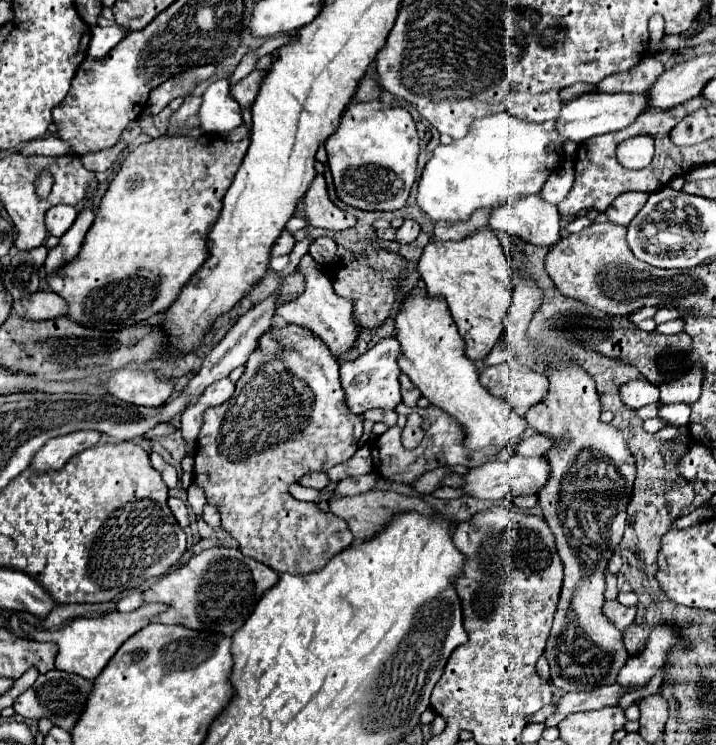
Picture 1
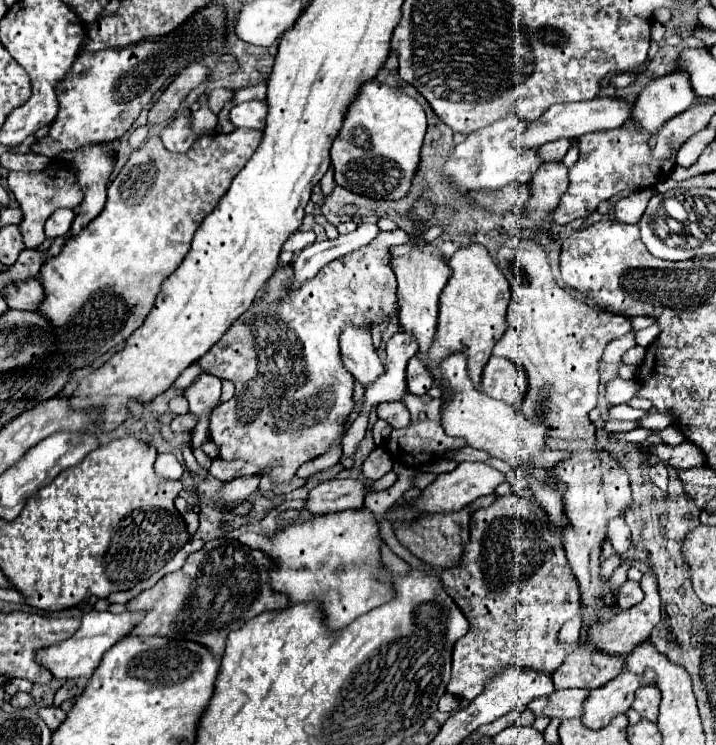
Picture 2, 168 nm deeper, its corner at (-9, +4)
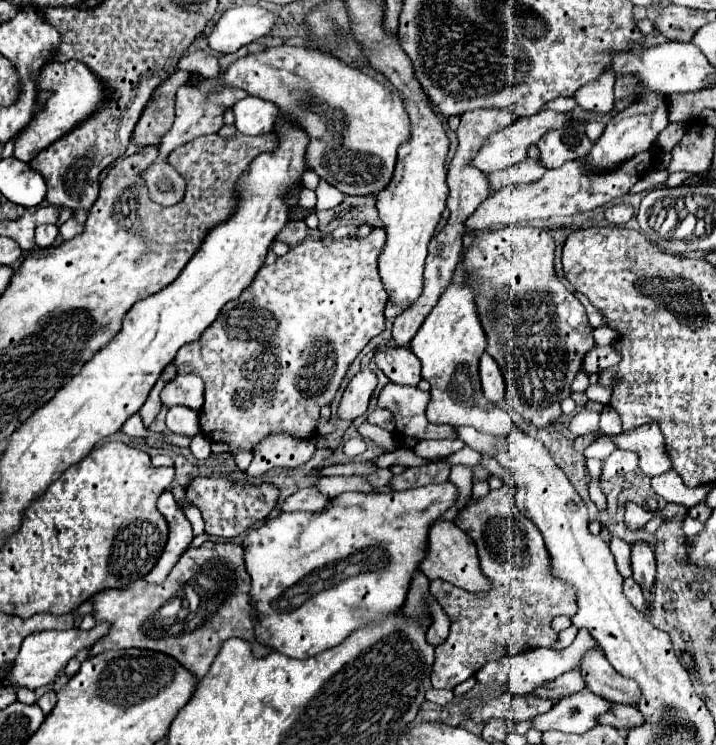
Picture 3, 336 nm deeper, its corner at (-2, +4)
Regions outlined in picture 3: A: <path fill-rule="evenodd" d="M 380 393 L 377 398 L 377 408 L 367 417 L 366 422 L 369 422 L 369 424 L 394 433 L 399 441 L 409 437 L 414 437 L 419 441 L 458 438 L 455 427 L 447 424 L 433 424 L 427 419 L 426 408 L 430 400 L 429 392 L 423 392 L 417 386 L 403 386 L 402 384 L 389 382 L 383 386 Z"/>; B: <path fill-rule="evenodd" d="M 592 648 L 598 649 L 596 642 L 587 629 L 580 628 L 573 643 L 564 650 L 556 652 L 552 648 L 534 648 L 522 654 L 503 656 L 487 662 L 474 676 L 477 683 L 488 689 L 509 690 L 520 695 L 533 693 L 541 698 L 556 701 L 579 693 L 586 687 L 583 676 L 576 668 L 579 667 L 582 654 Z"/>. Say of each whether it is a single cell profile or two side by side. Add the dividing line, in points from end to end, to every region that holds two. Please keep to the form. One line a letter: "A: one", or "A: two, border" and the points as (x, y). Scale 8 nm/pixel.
A: two, border (377, 407), (384, 408), (390, 413), (394, 424), (394, 432)
B: two, border (575, 669), (568, 669), (558, 676), (544, 681), (533, 692)

